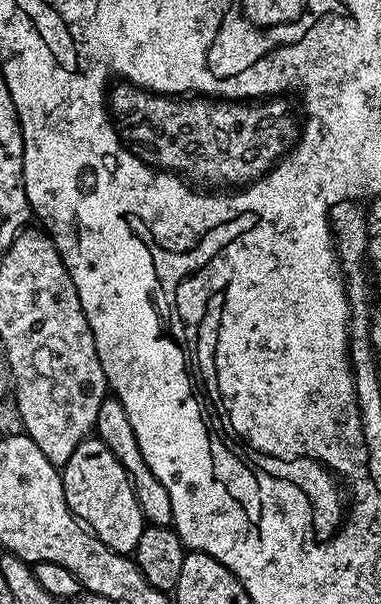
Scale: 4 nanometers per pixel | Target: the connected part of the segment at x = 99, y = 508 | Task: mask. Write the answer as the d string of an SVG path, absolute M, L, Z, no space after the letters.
M87 438L72 450L72 458L61 465L64 498L75 516L94 533L104 546L123 554L132 554L144 527L142 511L124 466L116 462L116 454L97 438Z

